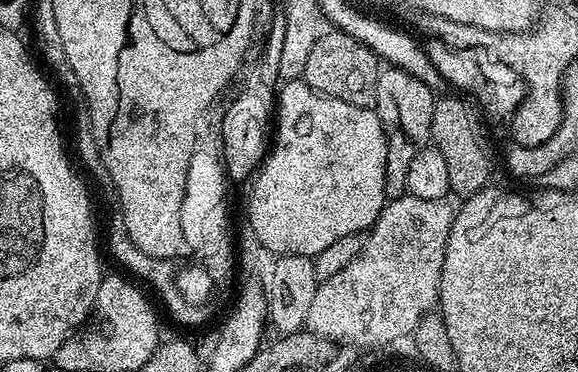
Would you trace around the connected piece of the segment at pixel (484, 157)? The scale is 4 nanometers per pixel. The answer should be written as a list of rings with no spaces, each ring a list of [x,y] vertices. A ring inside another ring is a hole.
[[[441,96],[434,101],[431,112],[431,144],[435,148],[439,148],[439,152],[443,152],[447,163],[447,173],[451,179],[450,191],[454,195],[458,194],[458,199],[464,200],[490,185],[489,177],[493,174],[493,142],[489,139],[489,131],[491,130],[480,106],[473,100],[460,102],[457,98],[449,97]]]

